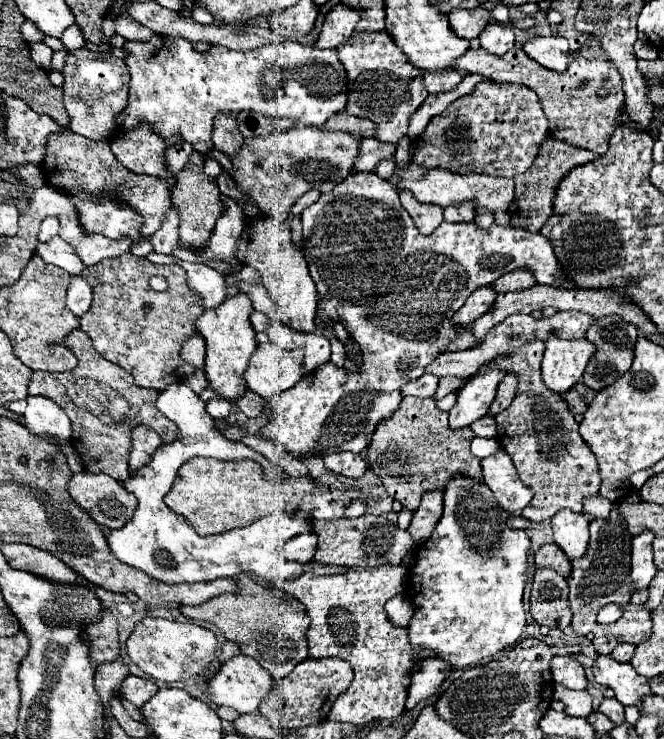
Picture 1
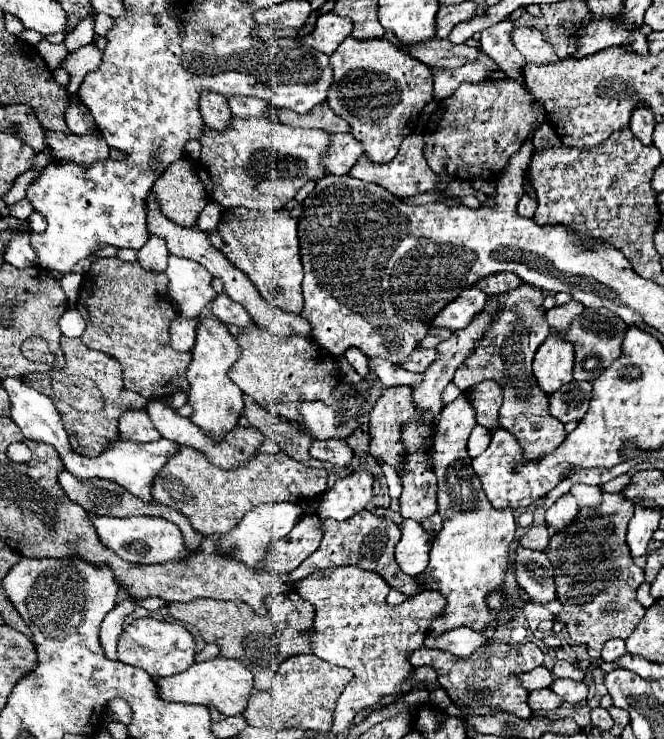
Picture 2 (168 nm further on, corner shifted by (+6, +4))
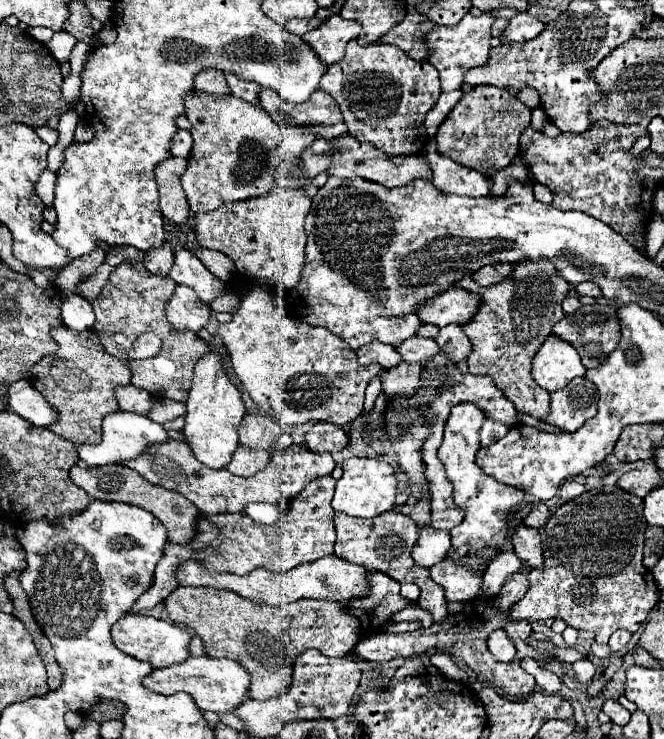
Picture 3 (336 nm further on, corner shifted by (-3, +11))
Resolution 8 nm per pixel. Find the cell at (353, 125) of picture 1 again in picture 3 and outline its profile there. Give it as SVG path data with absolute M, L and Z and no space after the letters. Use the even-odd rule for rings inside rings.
M322 89L312 93L310 101L294 105L284 101L276 91L260 91L260 107L280 125L306 125L312 127L318 137L340 137L346 133L346 123L336 101Z

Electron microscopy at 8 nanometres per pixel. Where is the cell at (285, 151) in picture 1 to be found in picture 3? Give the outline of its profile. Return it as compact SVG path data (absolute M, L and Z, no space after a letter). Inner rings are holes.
M194 91L186 97L186 117L192 123L194 147L188 159L188 169L182 175L182 187L186 191L192 215L214 211L228 201L262 197L270 193L276 173L290 177L296 185L304 185L308 181L304 173L304 163L300 159L302 153L316 141L316 135L308 127L304 125L282 127L258 105L246 103L244 99L238 99L234 95L218 99L218 97L208 97L208 93L200 93L200 91Z

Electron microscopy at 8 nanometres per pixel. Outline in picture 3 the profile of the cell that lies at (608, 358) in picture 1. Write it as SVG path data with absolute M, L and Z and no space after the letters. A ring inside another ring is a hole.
M600 301L592 303L592 305L582 305L576 313L566 315L560 323L554 325L552 329L554 335L558 335L560 339L572 343L576 347L576 351L582 357L582 365L586 369L598 367L606 361L606 357L618 347L620 343L620 319L618 319L618 309L612 305L604 305Z

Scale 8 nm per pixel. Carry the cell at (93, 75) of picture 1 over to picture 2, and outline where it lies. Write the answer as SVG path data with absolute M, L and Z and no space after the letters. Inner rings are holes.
M77 96L71 98L69 106L67 106L67 112L65 112L65 120L67 120L67 126L73 134L89 134L95 130L95 120L93 116L89 114L89 110L79 102Z

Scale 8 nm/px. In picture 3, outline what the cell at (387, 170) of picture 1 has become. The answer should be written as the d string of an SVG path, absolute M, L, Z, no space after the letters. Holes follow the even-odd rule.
M356 39L348 41L346 55L342 61L328 67L324 73L320 87L328 91L338 107L342 109L344 121L348 125L348 135L358 141L368 141L376 149L384 151L386 155L412 155L420 153L428 141L424 129L424 117L434 107L440 97L440 79L436 69L428 61L414 61L402 49L388 43L372 43L372 45L358 45Z

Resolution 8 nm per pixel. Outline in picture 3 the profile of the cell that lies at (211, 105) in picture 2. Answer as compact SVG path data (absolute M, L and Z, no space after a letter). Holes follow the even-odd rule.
M212 69L200 71L198 77L194 79L194 87L196 87L196 91L204 91L204 93L214 95L214 97L226 97L226 95L230 95L230 87L226 83L224 73L212 71Z

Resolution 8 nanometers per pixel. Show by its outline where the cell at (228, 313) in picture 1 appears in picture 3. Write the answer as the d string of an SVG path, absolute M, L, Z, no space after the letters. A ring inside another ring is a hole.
M210 345L210 351L200 357L194 367L194 383L186 401L186 443L194 451L196 459L212 469L224 469L238 447L238 427L246 415L242 393L232 383L226 371L226 355Z

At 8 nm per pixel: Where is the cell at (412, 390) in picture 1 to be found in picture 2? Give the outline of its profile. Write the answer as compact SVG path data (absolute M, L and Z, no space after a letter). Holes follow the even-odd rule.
M371 358L369 368L377 374L377 378L383 382L385 388L391 388L391 386L411 386L413 388L423 380L423 374L407 372L401 366L389 360L383 360L383 358Z

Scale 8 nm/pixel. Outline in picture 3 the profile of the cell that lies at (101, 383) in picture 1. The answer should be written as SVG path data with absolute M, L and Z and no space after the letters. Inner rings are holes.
M56 327L52 329L54 341L60 345L60 349L54 355L44 357L40 363L36 363L30 369L30 383L58 409L60 421L50 427L50 431L58 433L60 437L72 441L72 443L92 443L98 445L102 441L102 419L108 413L118 411L118 401L116 401L116 389L122 385L130 383L130 369L124 361L120 361L114 355L108 355L104 351L104 345L96 337L94 331L72 331L68 327Z

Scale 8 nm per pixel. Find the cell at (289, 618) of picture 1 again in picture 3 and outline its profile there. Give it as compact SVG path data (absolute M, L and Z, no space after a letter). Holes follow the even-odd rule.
M178 587L174 593L164 599L166 611L174 623L182 623L186 627L192 627L200 639L204 641L206 655L212 657L228 657L240 661L248 673L252 675L250 683L250 697L252 699L268 699L284 693L292 681L292 665L294 659L304 651L304 649L318 649L320 653L328 657L342 657L346 655L348 649L352 649L360 641L360 627L354 617L348 617L348 613L340 607L336 601L326 601L326 599L300 599L284 607L266 607L258 605L250 599L244 599L236 595L234 591L224 591L224 589L212 589L212 587Z

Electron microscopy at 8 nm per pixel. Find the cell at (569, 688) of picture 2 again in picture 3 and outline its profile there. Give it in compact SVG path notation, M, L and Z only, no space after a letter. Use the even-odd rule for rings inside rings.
M588 659L576 661L576 663L572 665L572 669L574 669L574 675L576 675L576 681L578 681L578 683L590 683L590 681L594 679L594 673L596 673L594 665L592 665Z

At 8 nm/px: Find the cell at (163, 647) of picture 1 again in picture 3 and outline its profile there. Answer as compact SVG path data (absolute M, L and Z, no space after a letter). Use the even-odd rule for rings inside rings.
M126 613L118 623L114 623L112 627L112 639L114 645L118 649L122 649L126 655L140 659L140 661L148 661L154 669L160 667L170 667L170 665L178 665L184 663L190 657L190 633L186 627L176 625L176 623L168 623L156 617L148 617L148 615L134 615L134 613Z

